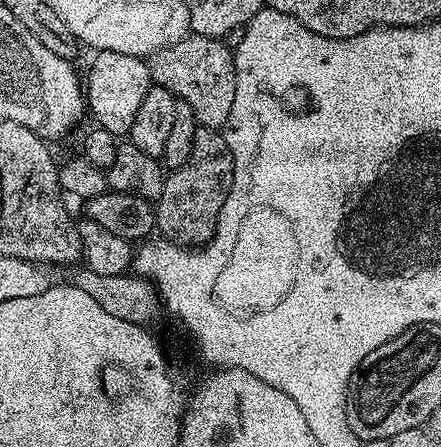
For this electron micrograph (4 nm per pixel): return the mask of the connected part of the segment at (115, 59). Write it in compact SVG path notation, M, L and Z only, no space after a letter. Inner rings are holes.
M97 51L92 54L93 62L89 65L89 78L83 81L83 92L87 102L88 112L93 113L93 117L100 128L111 131L115 135L128 135L131 131L131 123L135 123L135 114L143 104L143 98L147 96L147 91L151 84L149 79L148 64L142 58L135 55L123 55L119 51Z

